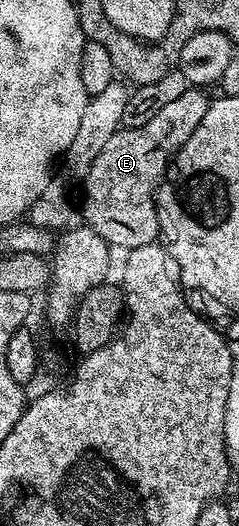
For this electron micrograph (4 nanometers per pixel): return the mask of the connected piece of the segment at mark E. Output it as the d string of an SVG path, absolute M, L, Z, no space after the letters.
M190 87L175 99L175 103L167 103L163 111L159 111L143 127L127 129L121 127L117 133L111 135L103 146L103 151L91 163L89 173L83 178L85 185L85 221L88 228L94 229L110 247L128 251L135 247L152 245L158 240L157 232L157 187L166 176L171 162L176 158L178 151L187 143L187 139L203 123L203 115L207 115L210 98L204 97L202 90Z

